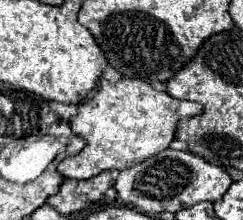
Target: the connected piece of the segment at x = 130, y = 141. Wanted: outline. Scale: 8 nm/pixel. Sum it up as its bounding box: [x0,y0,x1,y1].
[58,79,202,179]

